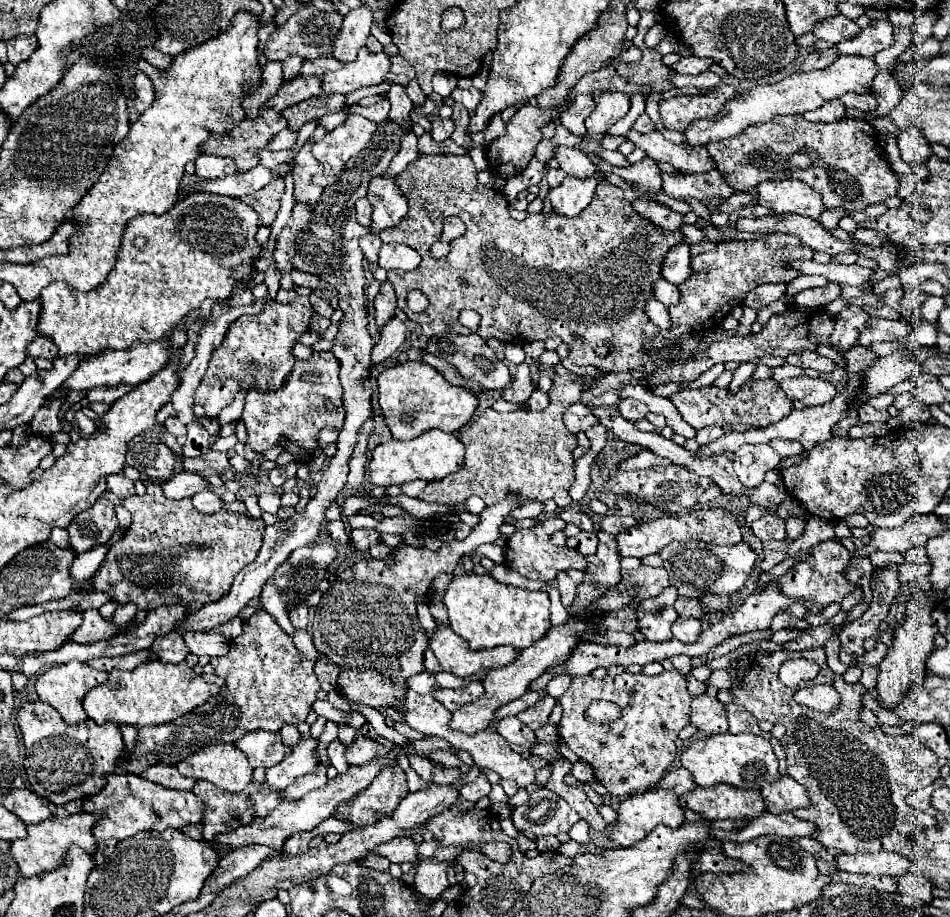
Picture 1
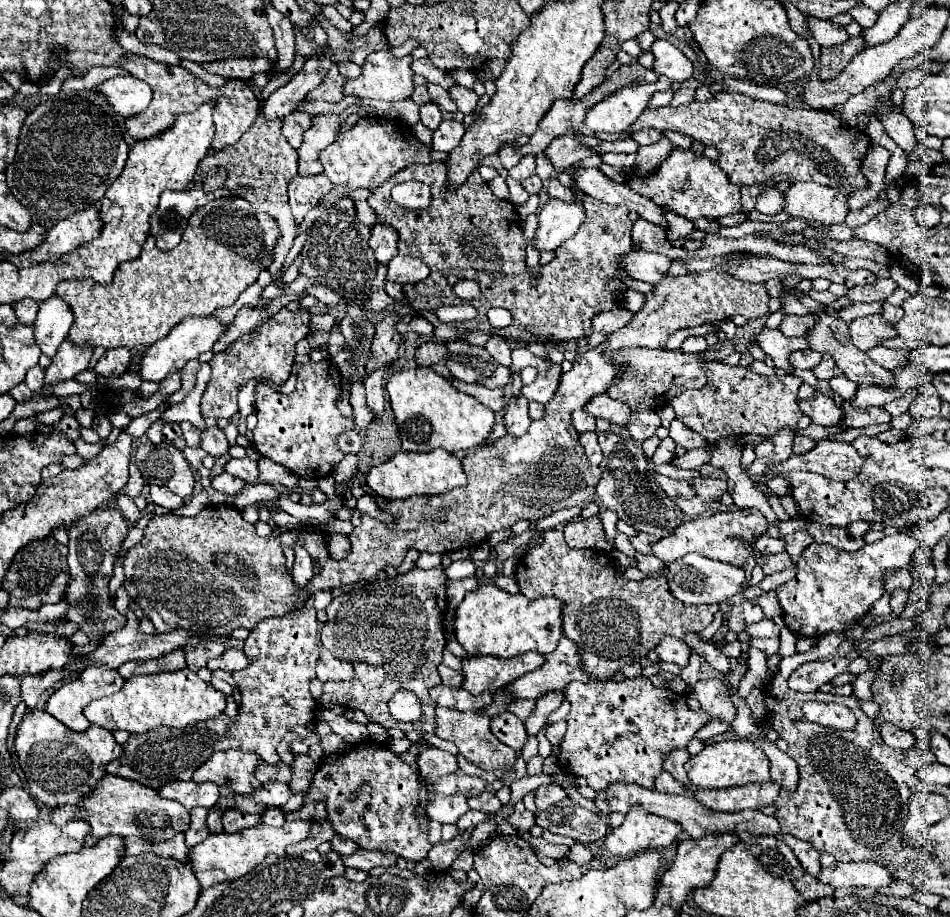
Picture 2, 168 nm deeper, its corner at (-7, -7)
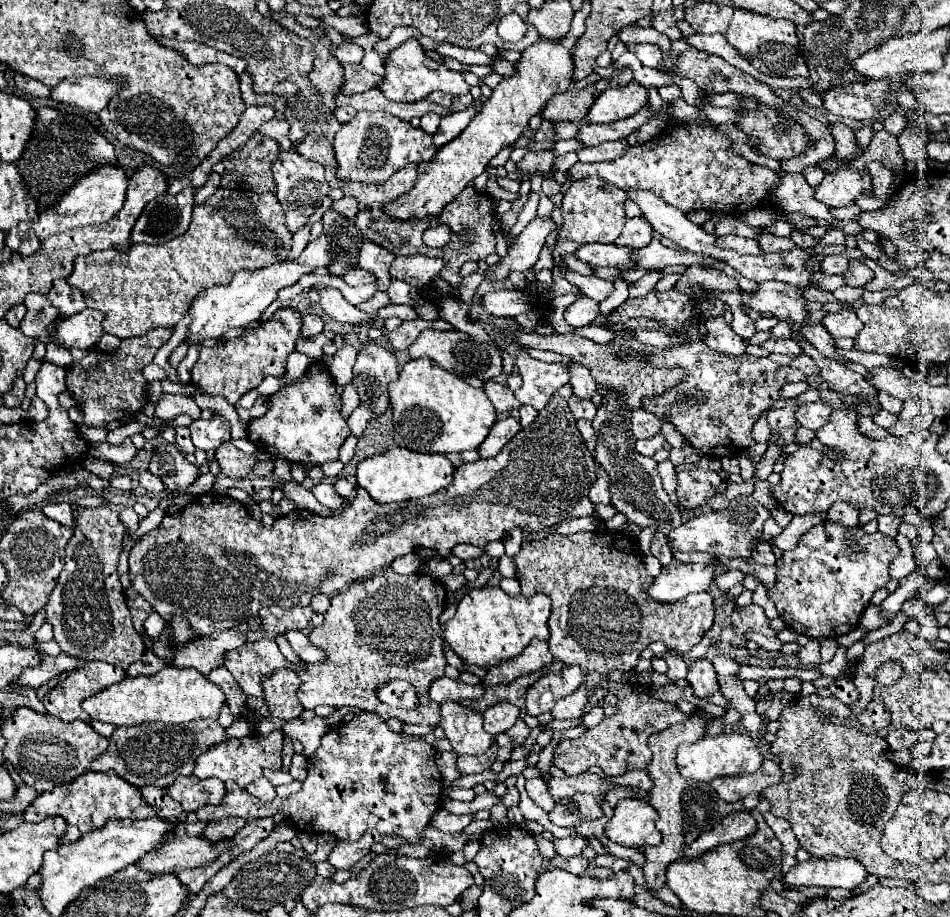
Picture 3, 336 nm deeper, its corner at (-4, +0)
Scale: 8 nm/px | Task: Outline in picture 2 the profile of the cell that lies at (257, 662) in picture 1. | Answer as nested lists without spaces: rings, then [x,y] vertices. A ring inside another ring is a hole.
[[[304,607],[304,609],[292,611],[284,617],[270,617],[270,619],[260,621],[250,631],[250,637],[244,641],[244,653],[252,661],[250,667],[244,669],[244,671],[232,673],[232,677],[238,683],[238,689],[242,693],[242,707],[238,711],[236,721],[230,721],[230,717],[220,715],[220,717],[210,719],[206,723],[194,723],[194,725],[188,725],[184,729],[158,727],[158,729],[146,731],[144,735],[130,735],[128,741],[122,745],[120,759],[108,763],[106,773],[118,775],[118,777],[124,777],[124,779],[130,779],[130,781],[138,781],[138,783],[158,791],[162,785],[166,785],[170,781],[190,781],[192,779],[190,775],[206,759],[210,759],[210,755],[216,753],[216,751],[230,751],[230,749],[252,751],[252,753],[258,753],[270,765],[276,765],[280,761],[280,757],[276,755],[276,745],[288,733],[288,727],[290,725],[308,725],[318,715],[316,699],[310,695],[310,689],[308,689],[310,679],[316,677],[314,667],[316,667],[316,659],[318,659],[318,653],[320,653],[316,609],[314,607]]]

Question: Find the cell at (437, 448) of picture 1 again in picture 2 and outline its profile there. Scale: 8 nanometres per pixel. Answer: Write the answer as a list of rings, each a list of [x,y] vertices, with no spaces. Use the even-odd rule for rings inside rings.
[[[436,449],[432,453],[408,453],[402,451],[388,459],[382,465],[376,465],[366,475],[366,485],[384,499],[408,499],[408,497],[432,497],[440,493],[448,493],[454,487],[464,487],[466,475],[462,471],[462,463],[448,451]]]

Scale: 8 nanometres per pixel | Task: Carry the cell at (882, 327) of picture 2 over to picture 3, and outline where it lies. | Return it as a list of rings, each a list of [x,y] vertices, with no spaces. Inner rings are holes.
[[[839,310],[835,314],[827,314],[823,318],[823,326],[833,338],[855,338],[863,328],[861,320],[853,310]]]

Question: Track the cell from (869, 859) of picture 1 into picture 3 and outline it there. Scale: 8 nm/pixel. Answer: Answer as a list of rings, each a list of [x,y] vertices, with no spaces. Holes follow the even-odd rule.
[[[829,856],[829,858],[811,858],[807,862],[797,864],[791,868],[783,884],[787,888],[797,888],[797,886],[837,886],[837,888],[857,888],[863,884],[867,878],[865,866],[859,860],[853,858],[839,858],[839,856]]]

